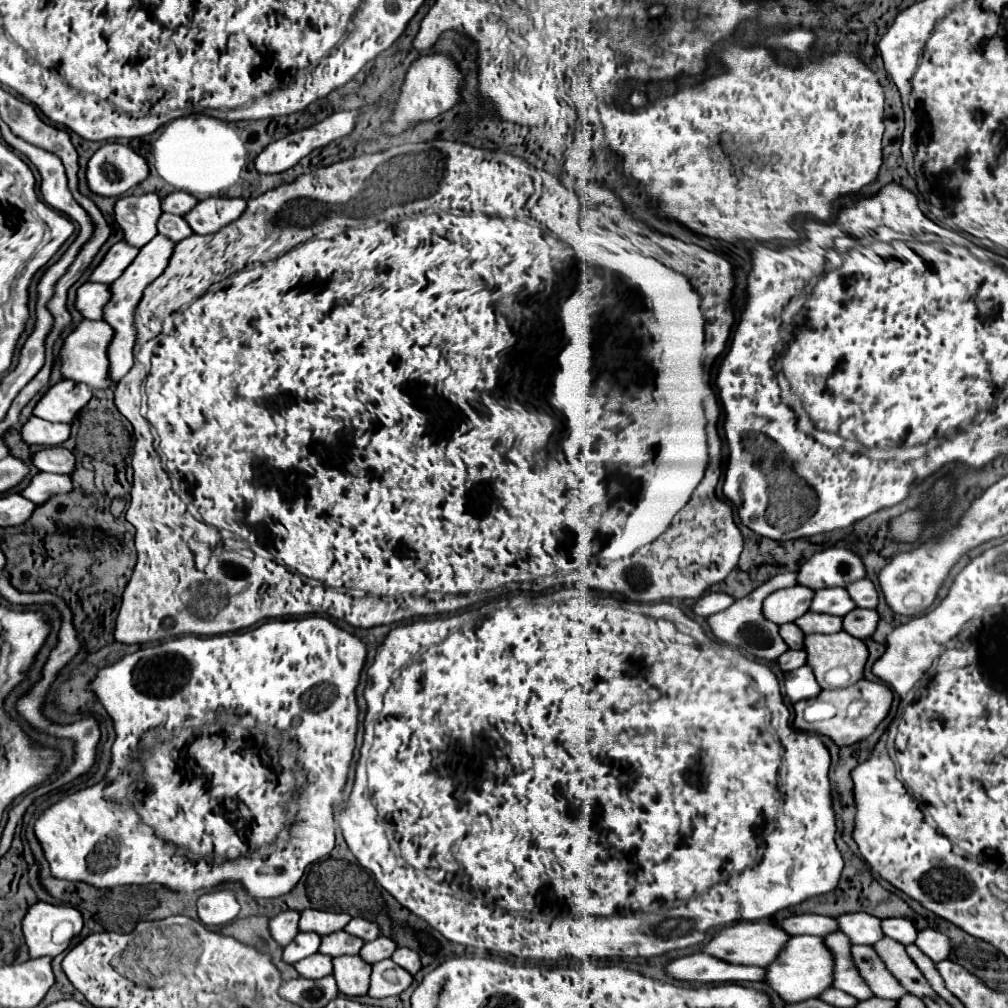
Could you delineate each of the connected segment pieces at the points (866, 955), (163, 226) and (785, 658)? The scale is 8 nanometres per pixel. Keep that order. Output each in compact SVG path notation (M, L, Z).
M852 945L852 957L860 971L860 975L870 985L872 993L880 999L900 999L900 995L906 995L904 987L896 983L896 977L884 967L884 961L872 951L872 945Z
M164 213L158 221L158 231L162 235L168 235L172 241L180 241L186 239L188 235L194 235L192 227L188 227L186 219L182 219L182 215L172 215L172 213Z
M790 649L778 657L778 663L780 663L782 671L792 671L792 669L806 665L806 655L804 655L804 651L792 651Z

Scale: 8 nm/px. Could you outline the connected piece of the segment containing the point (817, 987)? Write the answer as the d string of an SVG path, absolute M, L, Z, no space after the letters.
M800 935L800 937L792 937L782 949L776 963L766 967L768 969L766 981L784 1001L800 1003L806 999L814 999L832 987L832 967L834 967L832 953L828 951L828 947L824 947L824 939Z

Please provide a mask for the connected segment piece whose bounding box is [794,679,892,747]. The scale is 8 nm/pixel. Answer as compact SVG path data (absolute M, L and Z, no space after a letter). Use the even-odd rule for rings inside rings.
M862 679L850 687L844 687L844 689L828 689L828 691L822 691L818 695L820 701L828 701L832 703L838 713L834 719L830 721L818 721L818 723L808 723L804 721L802 717L802 711L804 707L810 705L810 699L808 701L798 701L794 703L794 711L796 711L796 719L794 719L794 727L800 729L800 731L808 731L808 733L818 733L818 735L828 735L832 737L840 747L844 745L852 745L852 743L858 743L862 739L866 739L868 735L872 735L876 731L876 727L886 719L888 711L890 711L890 705L892 705L892 691L888 685L884 683L874 683L874 681L868 681L868 679Z

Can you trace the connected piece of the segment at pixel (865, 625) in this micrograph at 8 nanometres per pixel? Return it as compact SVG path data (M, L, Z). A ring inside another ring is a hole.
M854 609L848 615L844 615L844 631L858 639L868 639L876 631L880 621L878 611L874 609Z

